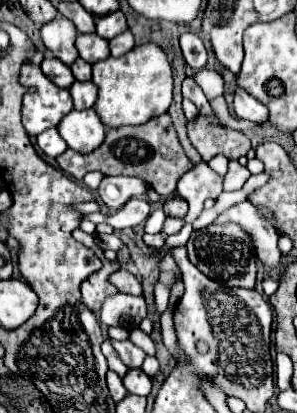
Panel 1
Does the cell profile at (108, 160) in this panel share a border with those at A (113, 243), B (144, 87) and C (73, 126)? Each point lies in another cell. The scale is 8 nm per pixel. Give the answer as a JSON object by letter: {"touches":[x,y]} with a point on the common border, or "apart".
{"A":"apart","B":{"touches":[138,124]},"C":{"touches":[93,150]}}

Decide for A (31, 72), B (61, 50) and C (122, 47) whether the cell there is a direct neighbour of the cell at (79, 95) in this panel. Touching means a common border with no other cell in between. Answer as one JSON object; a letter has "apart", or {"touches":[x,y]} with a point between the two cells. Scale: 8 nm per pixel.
{"A":{"touches":[71,98]},"B":"apart","C":"apart"}

